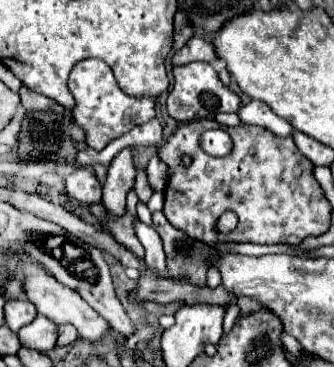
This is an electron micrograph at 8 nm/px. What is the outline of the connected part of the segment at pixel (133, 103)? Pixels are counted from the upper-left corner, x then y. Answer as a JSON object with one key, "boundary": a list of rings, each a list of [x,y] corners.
{"boundary":[[[84,59],[74,65],[68,79],[68,89],[76,99],[76,107],[72,109],[74,119],[86,129],[86,143],[94,149],[106,147],[112,139],[122,137],[132,127],[148,123],[156,117],[156,99],[154,97],[126,97],[114,79],[112,69],[101,59]]]}

